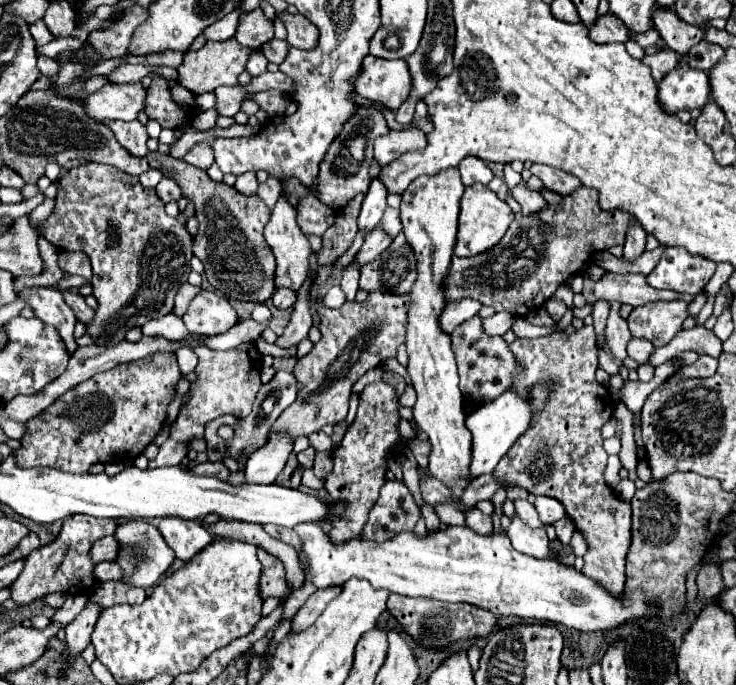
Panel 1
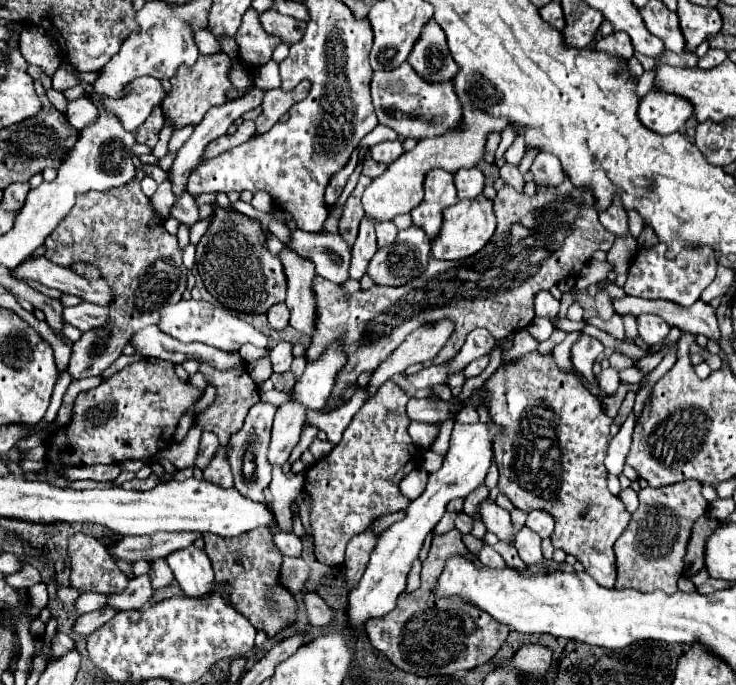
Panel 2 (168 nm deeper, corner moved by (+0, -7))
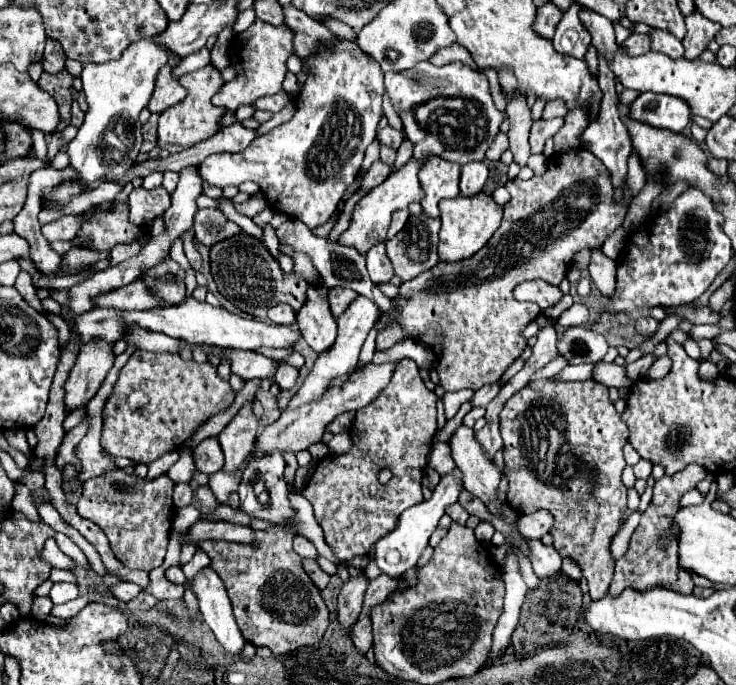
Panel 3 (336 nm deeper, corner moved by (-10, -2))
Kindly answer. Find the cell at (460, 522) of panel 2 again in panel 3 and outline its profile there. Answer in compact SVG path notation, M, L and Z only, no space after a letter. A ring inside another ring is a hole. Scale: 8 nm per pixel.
M451 504L451 506L447 506L445 514L449 514L451 520L453 520L453 522L459 522L459 524L465 524L465 520L469 518L467 510L465 510L461 504Z

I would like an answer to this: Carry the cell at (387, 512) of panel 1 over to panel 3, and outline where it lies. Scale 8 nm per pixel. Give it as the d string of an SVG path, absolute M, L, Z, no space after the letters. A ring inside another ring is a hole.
M361 574L361 576L345 582L345 586L341 588L339 598L337 598L339 600L337 602L337 620L341 624L341 630L349 630L357 622L367 586L369 586L369 580L365 574Z

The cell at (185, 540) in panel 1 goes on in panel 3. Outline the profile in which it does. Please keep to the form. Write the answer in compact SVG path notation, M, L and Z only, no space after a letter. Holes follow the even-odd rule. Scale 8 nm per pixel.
M203 568L193 578L191 588L199 600L203 620L213 630L225 656L237 656L245 646L245 638L241 636L241 630L233 618L231 602L227 600L227 594L223 590L223 580L215 576L213 568Z

